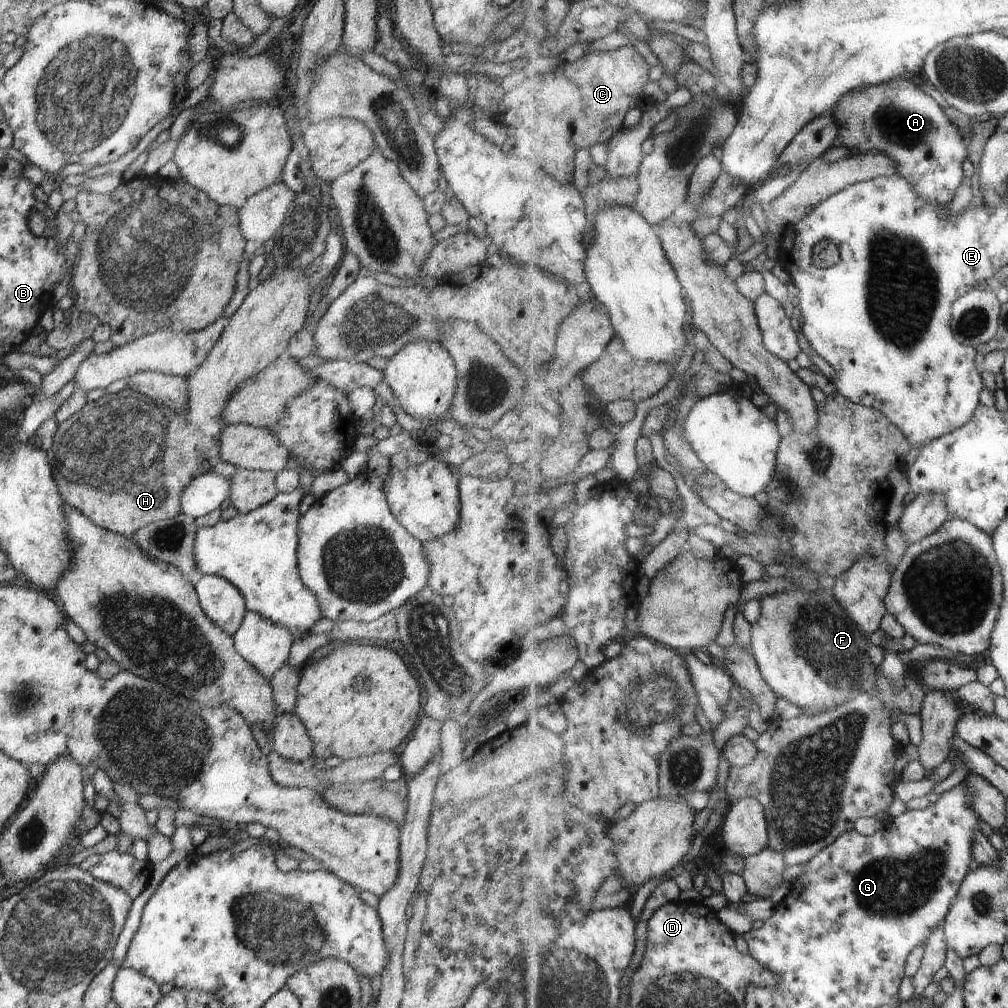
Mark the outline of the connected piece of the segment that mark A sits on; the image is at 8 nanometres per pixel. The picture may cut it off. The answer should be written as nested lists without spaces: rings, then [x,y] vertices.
[[[897,79],[881,85],[872,85],[856,89],[845,94],[837,104],[834,114],[839,122],[841,133],[836,146],[845,146],[851,155],[865,155],[880,152],[893,158],[899,166],[899,172],[910,181],[924,199],[948,210],[954,194],[964,180],[964,162],[970,156],[970,137],[947,116],[946,110],[914,82]]]

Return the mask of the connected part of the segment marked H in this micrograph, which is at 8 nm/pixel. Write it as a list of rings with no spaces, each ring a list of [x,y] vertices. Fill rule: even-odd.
[[[294,267],[274,269],[266,280],[251,290],[240,308],[229,318],[229,323],[198,372],[186,378],[189,392],[184,413],[175,413],[138,390],[127,388],[87,402],[76,414],[60,423],[54,434],[54,444],[46,453],[52,478],[63,501],[96,526],[126,538],[131,538],[150,523],[171,519],[180,513],[179,498],[184,487],[194,477],[213,471],[220,461],[219,436],[224,426],[221,412],[227,398],[245,378],[253,377],[274,364],[280,356],[286,355],[289,340],[304,328],[307,321],[310,295],[311,284],[309,277],[304,275],[304,268]]]

